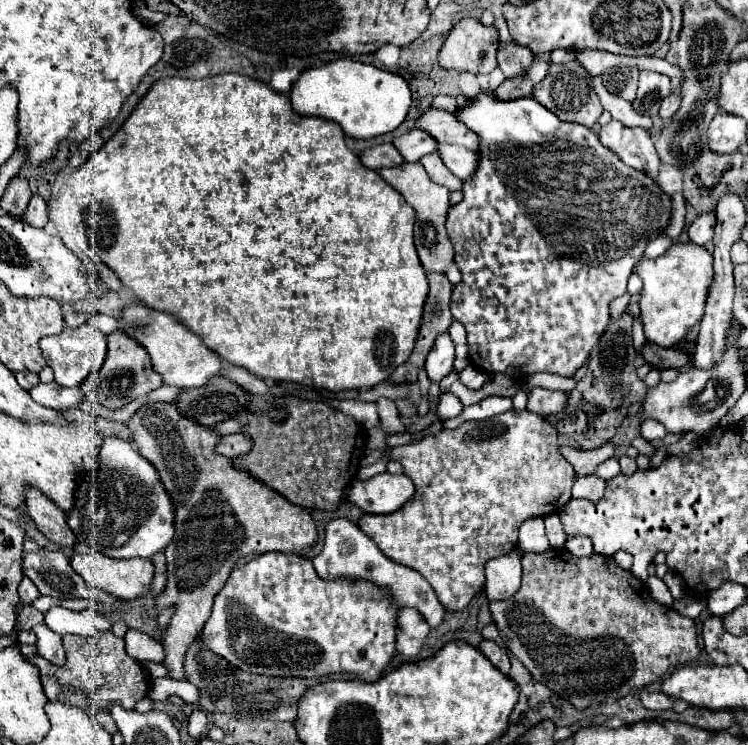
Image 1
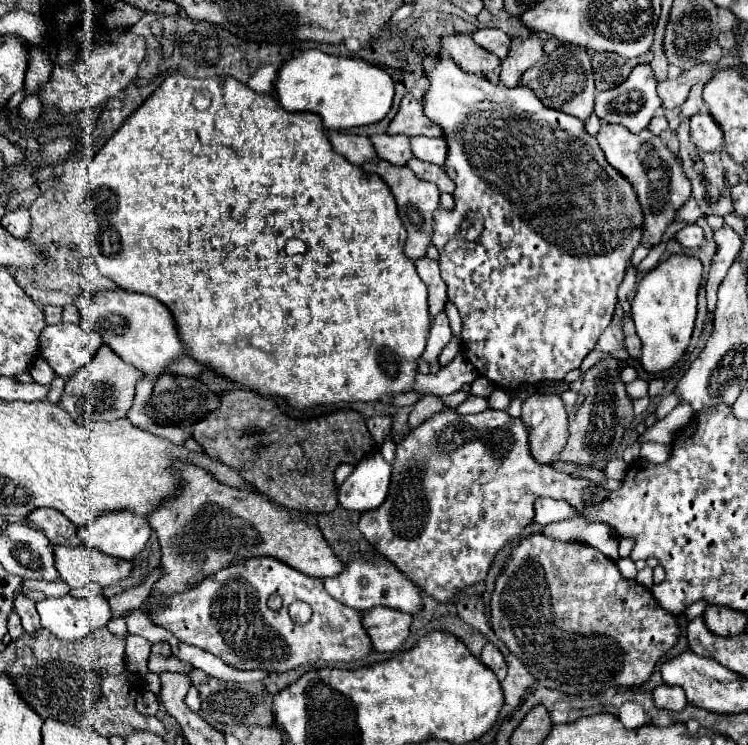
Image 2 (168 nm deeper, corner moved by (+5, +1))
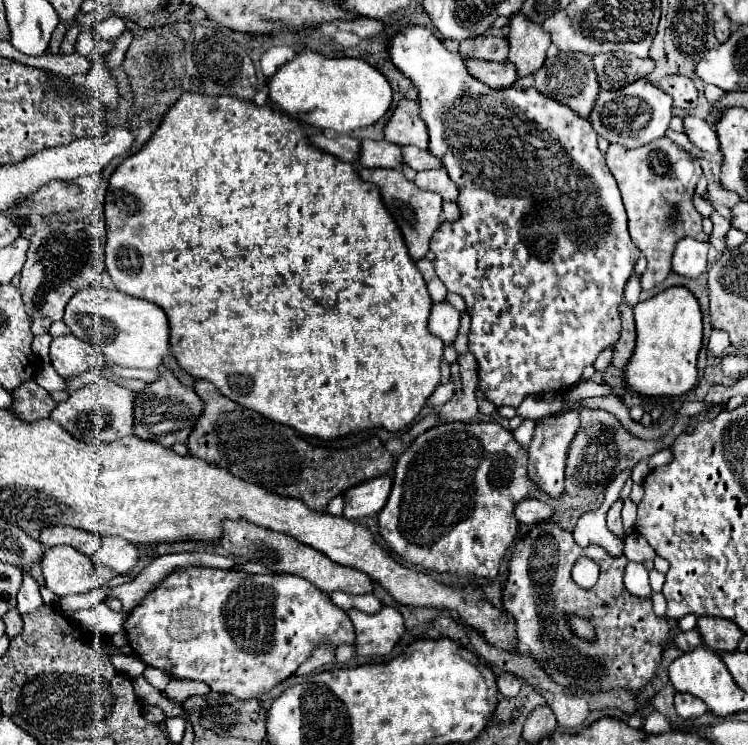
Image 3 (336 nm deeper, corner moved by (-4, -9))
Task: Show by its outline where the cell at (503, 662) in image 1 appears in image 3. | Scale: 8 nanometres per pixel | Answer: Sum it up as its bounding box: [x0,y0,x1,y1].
[497,672,521,698]

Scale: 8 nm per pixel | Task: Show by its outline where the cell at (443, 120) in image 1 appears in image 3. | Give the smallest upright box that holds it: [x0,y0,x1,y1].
[383,98,429,150]

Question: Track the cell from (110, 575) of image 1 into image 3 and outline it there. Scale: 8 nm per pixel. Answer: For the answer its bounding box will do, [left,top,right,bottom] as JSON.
[41,546,115,596]

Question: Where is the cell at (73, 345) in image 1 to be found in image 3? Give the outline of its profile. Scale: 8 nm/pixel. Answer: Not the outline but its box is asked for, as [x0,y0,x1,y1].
[49,334,105,376]

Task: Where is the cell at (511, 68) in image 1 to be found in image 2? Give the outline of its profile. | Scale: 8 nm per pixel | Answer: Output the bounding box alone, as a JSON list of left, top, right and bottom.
[472,28,512,60]

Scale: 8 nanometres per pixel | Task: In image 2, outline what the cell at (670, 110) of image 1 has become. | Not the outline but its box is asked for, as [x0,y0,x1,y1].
[658,64,720,108]

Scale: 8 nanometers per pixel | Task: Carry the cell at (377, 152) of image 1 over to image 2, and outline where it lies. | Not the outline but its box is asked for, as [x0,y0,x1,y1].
[328,132,378,166]

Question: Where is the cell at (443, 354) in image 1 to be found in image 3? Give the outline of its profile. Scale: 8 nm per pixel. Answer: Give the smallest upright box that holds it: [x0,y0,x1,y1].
[429,302,461,344]

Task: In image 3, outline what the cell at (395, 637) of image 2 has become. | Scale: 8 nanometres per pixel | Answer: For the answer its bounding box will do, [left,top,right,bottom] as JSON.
[347,606,405,656]

